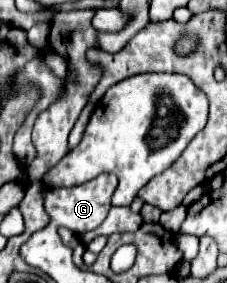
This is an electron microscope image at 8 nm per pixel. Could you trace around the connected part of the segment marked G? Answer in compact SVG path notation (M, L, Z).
M104 174L104 178L94 178L90 182L84 182L80 186L74 186L74 188L64 188L64 190L48 190L46 196L44 196L44 206L50 214L50 220L52 224L56 226L64 226L68 230L72 230L74 234L84 234L84 232L90 232L90 230L96 230L108 210L110 210L110 196L112 192L116 190L116 184L118 184L118 178L112 176L112 174Z

